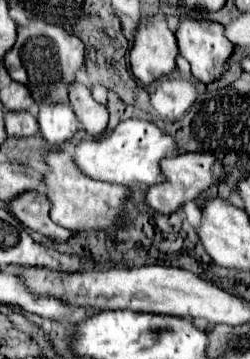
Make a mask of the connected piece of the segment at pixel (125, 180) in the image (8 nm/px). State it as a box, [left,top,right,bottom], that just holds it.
[75,118,179,186]

